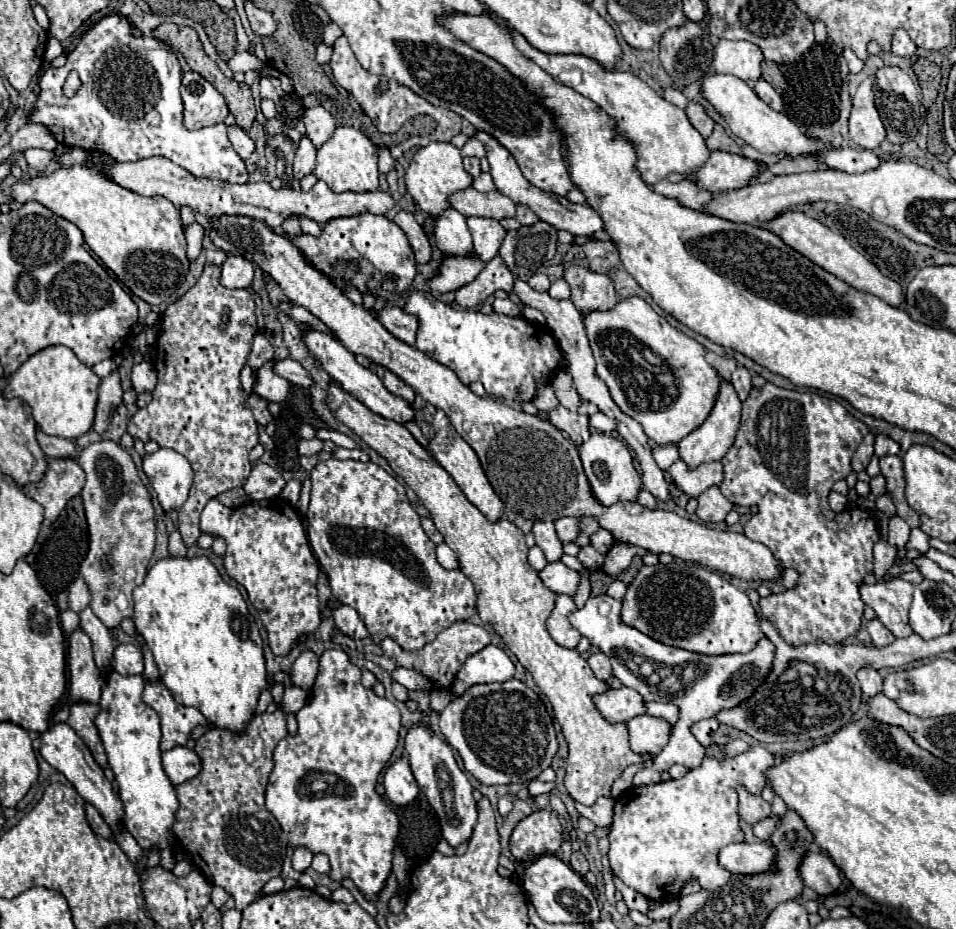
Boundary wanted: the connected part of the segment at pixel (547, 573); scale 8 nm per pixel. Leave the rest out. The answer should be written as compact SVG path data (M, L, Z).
M555 562L555 564L547 564L541 572L539 578L543 580L543 584L555 592L555 594L567 594L567 596L575 596L577 586L581 582L581 574L567 568L563 562Z

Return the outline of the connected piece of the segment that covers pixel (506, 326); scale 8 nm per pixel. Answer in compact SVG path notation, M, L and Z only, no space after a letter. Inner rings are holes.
M423 290L409 294L403 312L419 320L415 348L451 368L463 384L483 382L487 396L533 400L537 384L547 382L553 370L563 366L559 344L543 324L495 312L485 316L473 310L455 310ZM517 390L523 390L523 394L519 396Z

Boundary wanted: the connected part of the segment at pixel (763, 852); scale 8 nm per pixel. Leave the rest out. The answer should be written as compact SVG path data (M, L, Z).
M735 842L719 852L719 866L733 874L765 872L773 868L775 851L763 842Z

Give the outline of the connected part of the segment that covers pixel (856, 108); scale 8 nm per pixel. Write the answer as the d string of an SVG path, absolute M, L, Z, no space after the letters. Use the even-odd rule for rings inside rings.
M869 76L857 88L853 98L851 118L849 118L849 136L851 140L867 150L875 150L885 140L885 126L879 118L879 112L873 104L873 86L875 78Z

